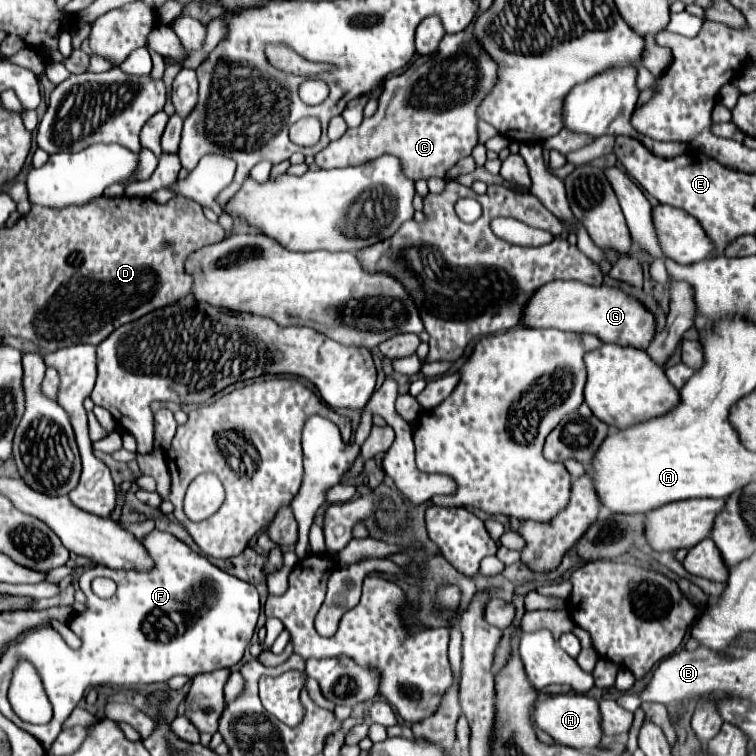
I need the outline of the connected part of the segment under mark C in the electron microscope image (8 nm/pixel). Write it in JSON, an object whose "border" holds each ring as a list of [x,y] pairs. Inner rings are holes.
{"border":[[[471,28],[457,32],[457,34],[445,34],[439,42],[437,52],[429,56],[417,56],[415,62],[399,76],[391,76],[383,84],[383,92],[379,96],[379,108],[371,118],[363,118],[361,126],[349,128],[339,140],[329,142],[325,150],[321,150],[315,156],[315,164],[319,168],[343,168],[343,166],[359,166],[361,162],[369,162],[383,154],[395,154],[401,158],[405,166],[405,174],[413,180],[419,178],[443,178],[449,180],[449,170],[465,156],[471,154],[471,150],[479,144],[479,132],[477,132],[477,108],[487,98],[487,94],[493,90],[493,86],[499,80],[499,68],[497,62],[489,56],[489,52],[483,48],[481,40],[475,36]]]}

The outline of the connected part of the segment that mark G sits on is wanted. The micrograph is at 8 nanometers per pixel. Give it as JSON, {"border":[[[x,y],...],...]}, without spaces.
{"border":[[[555,280],[541,286],[539,294],[527,304],[527,314],[523,322],[531,328],[555,326],[559,330],[571,330],[579,334],[595,334],[601,342],[613,342],[619,346],[633,346],[647,350],[655,338],[657,324],[653,312],[631,294],[625,294],[617,286],[589,286],[577,280]]]}

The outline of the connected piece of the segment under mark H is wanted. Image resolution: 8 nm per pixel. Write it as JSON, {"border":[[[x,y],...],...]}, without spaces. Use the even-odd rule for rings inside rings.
{"border":[[[555,694],[539,698],[531,708],[531,724],[535,730],[547,732],[557,744],[575,748],[575,750],[591,750],[603,738],[599,730],[599,704],[597,700],[585,694]]]}

